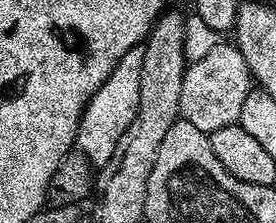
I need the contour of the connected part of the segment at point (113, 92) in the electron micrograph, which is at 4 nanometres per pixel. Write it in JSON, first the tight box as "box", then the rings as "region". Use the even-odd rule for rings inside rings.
{"box":[75,48,140,166],"region":[[[140,48],[131,50],[122,57],[118,66],[102,82],[102,86],[90,98],[90,102],[84,108],[80,119],[80,125],[76,131],[75,147],[91,160],[93,165],[99,166],[110,162],[110,154],[114,154],[114,146],[118,146],[118,138],[126,134],[126,126],[134,118],[138,110],[138,90],[140,89]]]}

